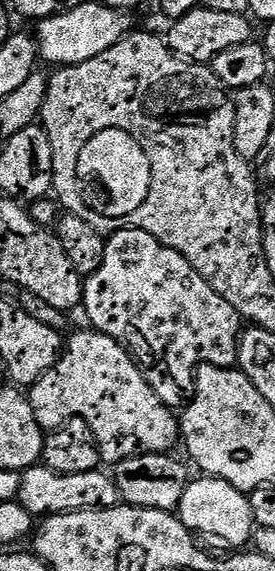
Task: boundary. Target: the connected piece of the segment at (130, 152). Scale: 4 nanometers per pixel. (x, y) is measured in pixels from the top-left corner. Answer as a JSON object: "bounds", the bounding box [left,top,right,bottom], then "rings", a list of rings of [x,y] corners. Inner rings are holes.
{"bounds":[76,129,151,219],"rings":[[[109,129],[87,141],[76,165],[78,180],[99,181],[107,193],[106,215],[111,219],[129,218],[135,210],[146,206],[151,189],[151,163],[137,139],[125,130]]]}

